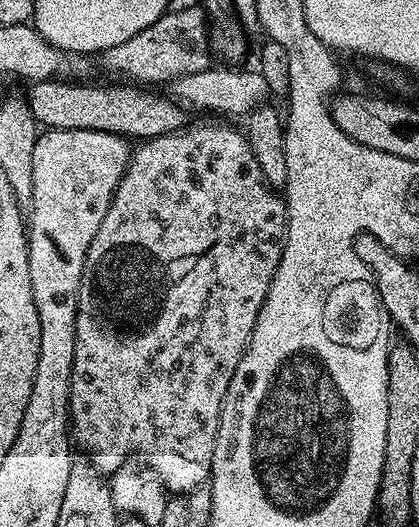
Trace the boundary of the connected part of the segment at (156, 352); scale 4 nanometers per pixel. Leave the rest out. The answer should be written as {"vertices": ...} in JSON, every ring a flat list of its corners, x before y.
{"vertices":[[203,124,200,128,187,126,171,135,144,139,138,146,140,148,134,149,127,173,117,186,115,197,85,258,75,323,69,432,74,443,78,447,80,444,92,456,92,461,108,460,119,466,126,461,123,460,126,456,144,456,146,467,155,473,168,493,182,494,204,487,211,475,225,392,229,390,233,370,237,370,237,362,241,362,243,351,251,340,257,314,261,314,273,274,281,262,283,244,287,241,287,201,276,189,268,186,261,174,261,166,257,166,257,158,253,158,246,135,227,124]]}

